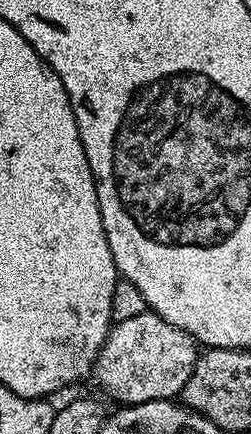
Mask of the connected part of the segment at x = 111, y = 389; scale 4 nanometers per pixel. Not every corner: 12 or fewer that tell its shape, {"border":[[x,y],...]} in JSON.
{"border":[[152,311],[116,323],[94,380],[117,404],[175,400],[196,338]]}

